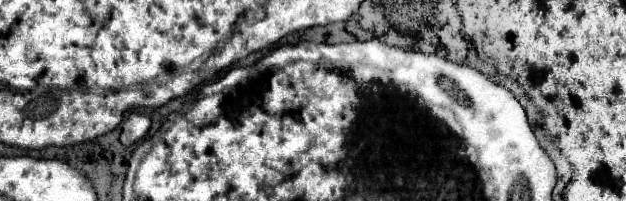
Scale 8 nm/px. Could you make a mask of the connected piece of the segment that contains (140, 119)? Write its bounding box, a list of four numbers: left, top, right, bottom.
[120,113,150,147]

